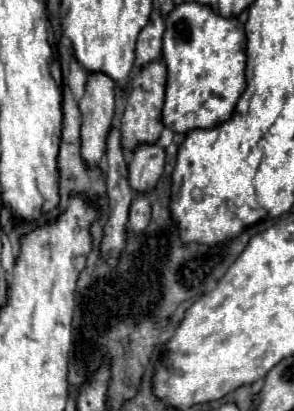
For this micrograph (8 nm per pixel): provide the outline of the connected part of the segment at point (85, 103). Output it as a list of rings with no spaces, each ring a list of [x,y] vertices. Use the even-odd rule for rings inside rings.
[[[100,71],[88,73],[86,91],[84,97],[80,99],[80,111],[82,111],[82,157],[92,165],[98,165],[104,155],[106,135],[114,119],[114,89],[116,83],[108,75]]]

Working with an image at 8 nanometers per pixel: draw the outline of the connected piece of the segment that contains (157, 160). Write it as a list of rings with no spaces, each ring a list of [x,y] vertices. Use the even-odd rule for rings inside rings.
[[[140,143],[130,159],[130,187],[136,193],[148,193],[156,187],[164,171],[164,149],[158,143]]]

